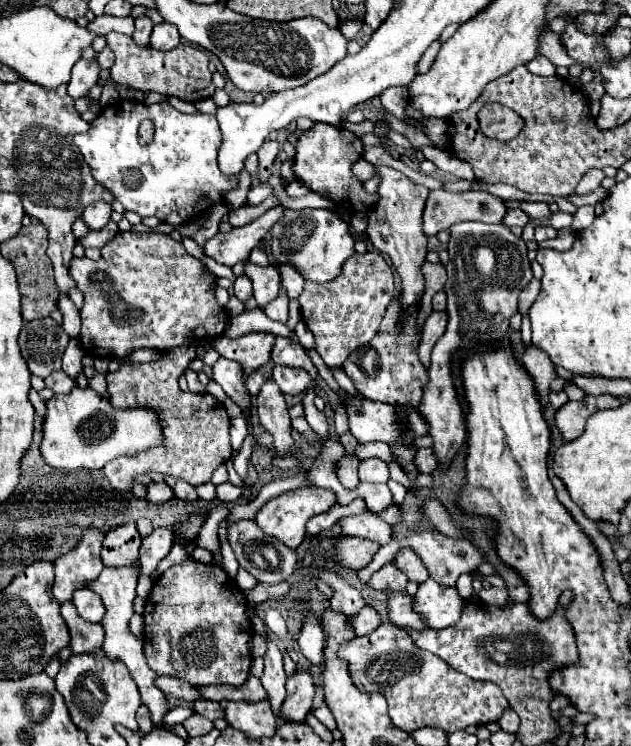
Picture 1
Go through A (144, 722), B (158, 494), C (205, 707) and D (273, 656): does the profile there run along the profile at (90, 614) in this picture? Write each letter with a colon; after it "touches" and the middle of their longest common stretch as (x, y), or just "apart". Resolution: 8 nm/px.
A: apart
B: apart
C: apart
D: apart

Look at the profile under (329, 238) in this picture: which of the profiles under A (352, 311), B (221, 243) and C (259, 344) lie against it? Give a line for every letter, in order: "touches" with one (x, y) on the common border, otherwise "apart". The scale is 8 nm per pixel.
A: touches (333, 278)
B: touches (279, 220)
C: apart

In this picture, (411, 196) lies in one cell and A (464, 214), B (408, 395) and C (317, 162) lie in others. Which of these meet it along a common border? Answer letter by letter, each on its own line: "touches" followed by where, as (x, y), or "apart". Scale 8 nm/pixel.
A: touches (421, 218)
B: touches (407, 306)
C: touches (376, 201)

